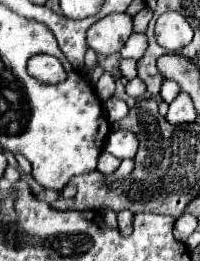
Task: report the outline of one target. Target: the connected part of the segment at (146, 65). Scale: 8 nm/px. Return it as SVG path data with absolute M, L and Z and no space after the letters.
M150 21L148 31L146 31L146 37L148 37L148 49L146 49L144 57L138 61L138 77L146 83L146 87L148 87L148 91L150 91L152 95L158 95L160 83L162 83L164 77L162 77L162 75L158 73L158 69L156 69L156 59L158 59L160 55L164 55L166 49L162 49L162 47L156 45L152 21Z

